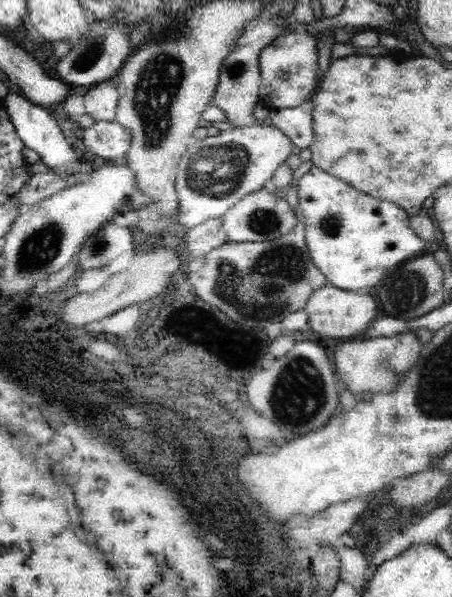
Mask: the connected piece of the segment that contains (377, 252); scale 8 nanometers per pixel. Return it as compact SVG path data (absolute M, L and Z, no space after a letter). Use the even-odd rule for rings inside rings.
M317 167L302 175L296 190L311 260L338 289L356 293L372 289L392 268L414 259L425 247L397 205L368 197Z

